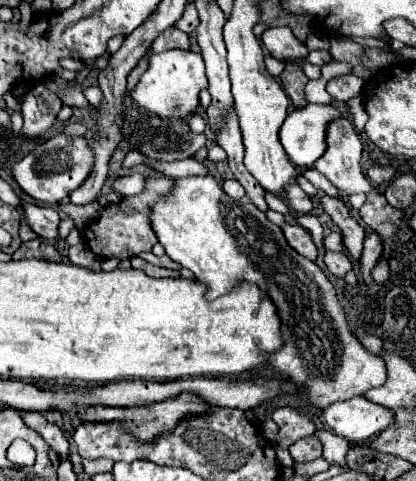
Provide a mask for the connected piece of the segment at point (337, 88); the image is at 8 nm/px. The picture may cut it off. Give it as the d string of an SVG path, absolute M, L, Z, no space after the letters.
M354 74L338 76L336 80L328 80L326 90L328 90L328 94L330 94L336 102L348 102L352 96L362 94L362 90L364 90L364 80L358 78L358 76L354 76Z

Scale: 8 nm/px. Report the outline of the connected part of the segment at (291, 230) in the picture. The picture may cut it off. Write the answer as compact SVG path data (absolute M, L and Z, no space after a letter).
M286 224L282 230L284 230L284 236L286 236L288 244L290 244L296 252L300 252L302 256L314 260L314 256L316 256L316 246L314 246L312 236L310 236L308 230L304 230L304 228L298 226L298 224L294 224L294 226L292 226L292 224Z

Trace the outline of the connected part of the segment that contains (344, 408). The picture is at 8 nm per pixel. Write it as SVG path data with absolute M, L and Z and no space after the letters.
M364 396L330 404L322 414L326 418L326 424L338 436L344 436L350 444L352 440L364 442L384 432L384 428L392 428L392 424L396 424L394 412L390 408L372 404Z

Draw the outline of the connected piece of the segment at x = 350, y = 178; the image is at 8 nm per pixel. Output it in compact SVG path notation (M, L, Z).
M336 118L328 124L326 130L326 152L314 162L314 168L322 172L338 190L346 190L346 194L358 194L358 192L370 192L372 186L362 174L360 168L360 154L362 154L362 144L358 140L358 134L348 118Z

